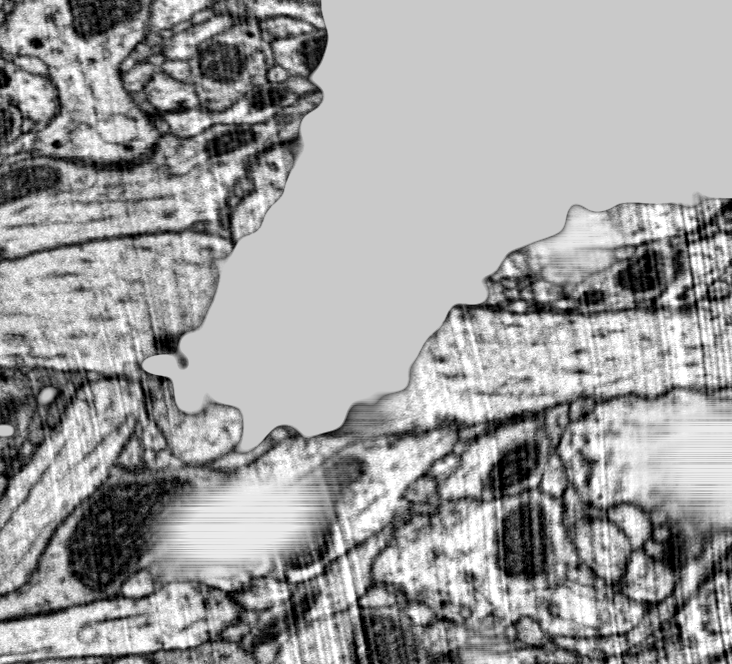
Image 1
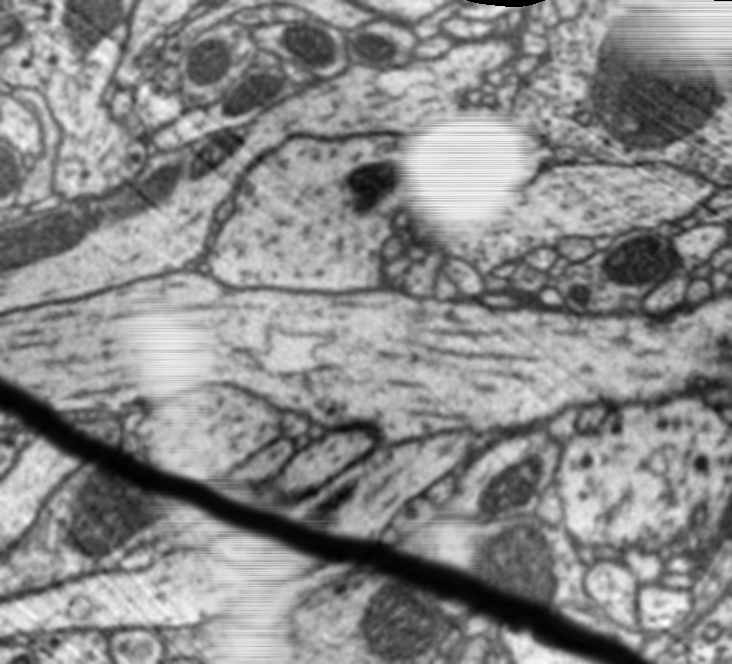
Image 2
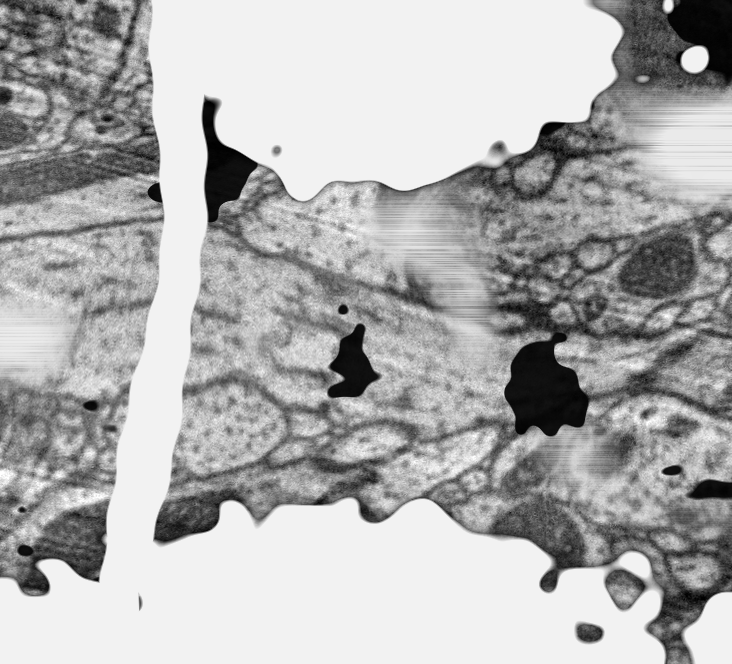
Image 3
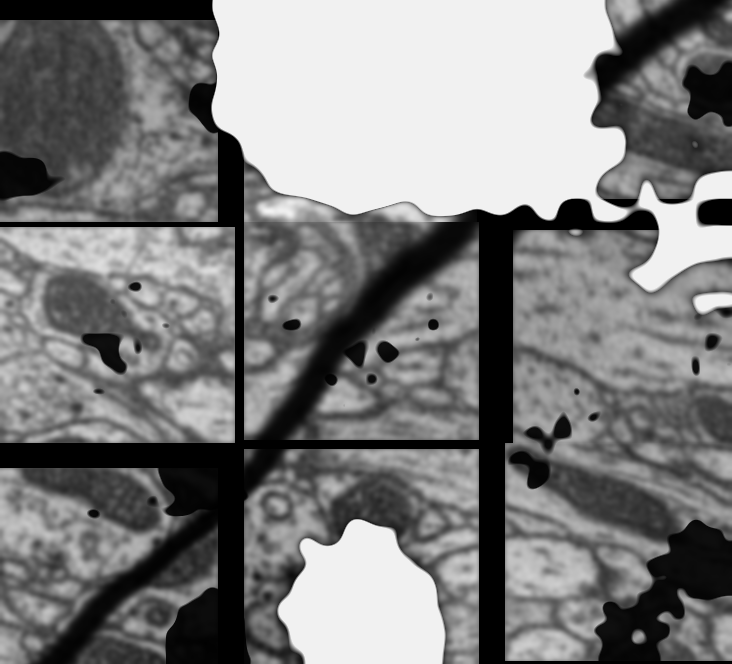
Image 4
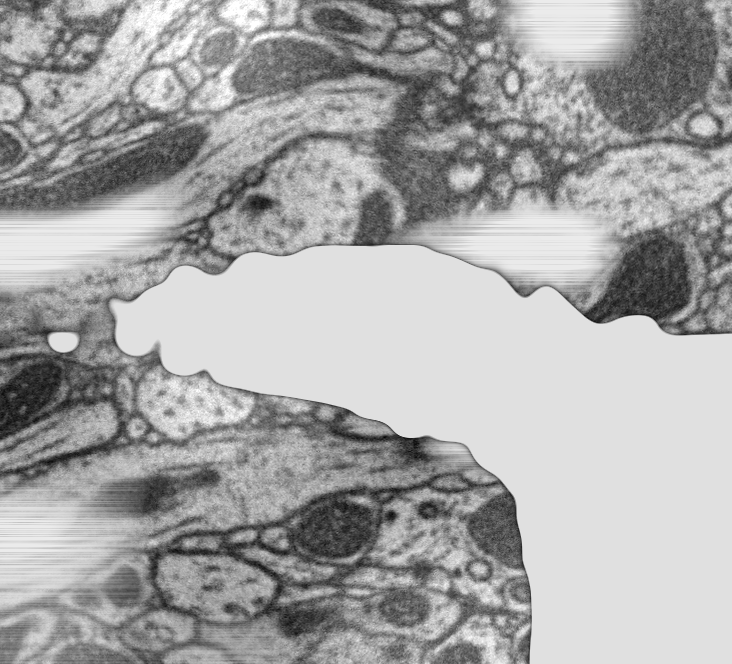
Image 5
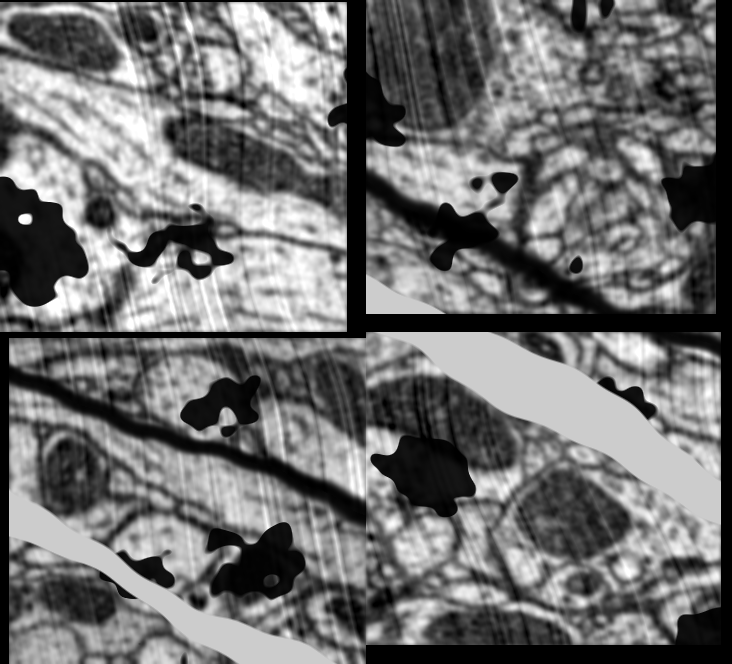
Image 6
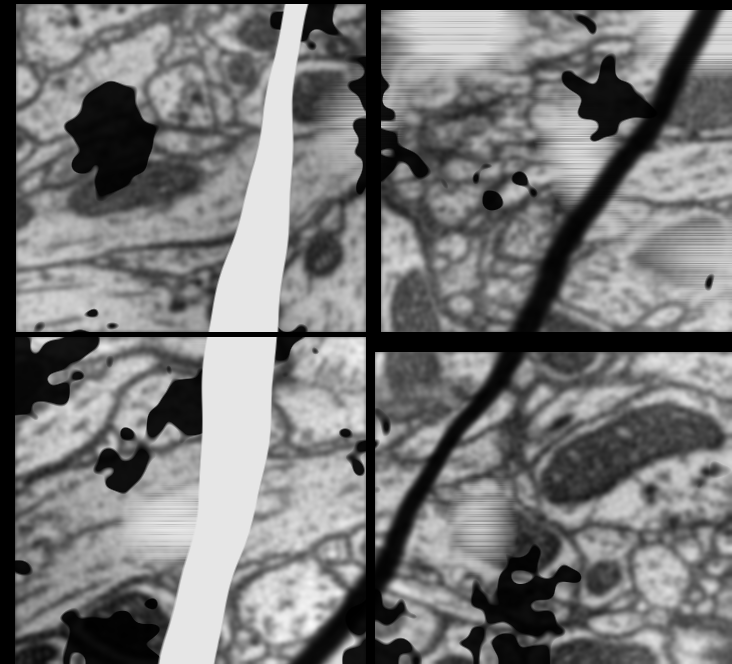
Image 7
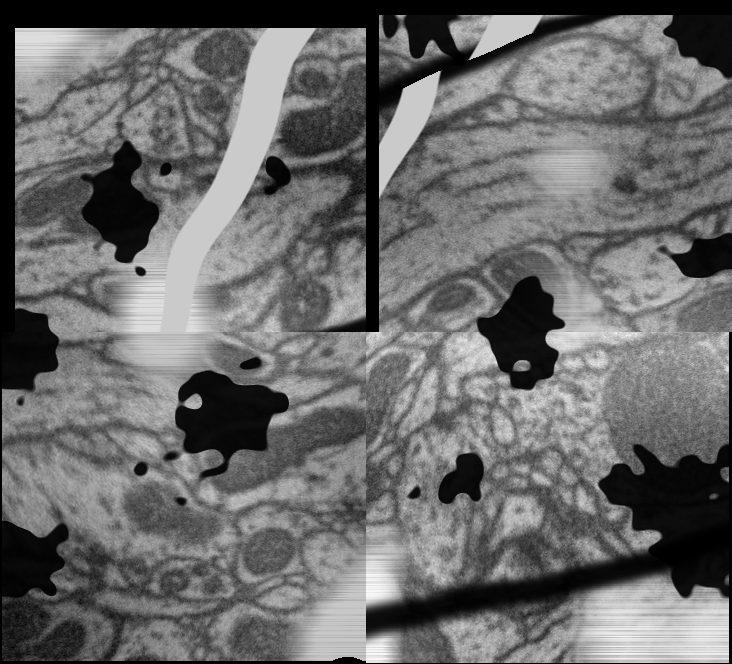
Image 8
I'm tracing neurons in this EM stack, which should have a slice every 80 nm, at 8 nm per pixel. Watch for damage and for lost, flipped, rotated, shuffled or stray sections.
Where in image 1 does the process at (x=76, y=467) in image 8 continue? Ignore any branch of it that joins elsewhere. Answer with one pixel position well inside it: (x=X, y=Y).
(x=519, y=558)

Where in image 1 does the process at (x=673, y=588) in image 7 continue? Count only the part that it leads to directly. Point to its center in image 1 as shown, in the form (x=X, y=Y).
(x=608, y=552)

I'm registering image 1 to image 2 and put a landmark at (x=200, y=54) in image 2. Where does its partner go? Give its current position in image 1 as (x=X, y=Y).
(x=214, y=54)

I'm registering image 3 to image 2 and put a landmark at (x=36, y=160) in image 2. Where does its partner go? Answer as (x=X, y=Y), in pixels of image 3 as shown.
(x=47, y=127)

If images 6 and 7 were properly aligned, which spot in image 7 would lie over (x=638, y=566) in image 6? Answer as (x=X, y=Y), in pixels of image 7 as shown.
(x=457, y=579)

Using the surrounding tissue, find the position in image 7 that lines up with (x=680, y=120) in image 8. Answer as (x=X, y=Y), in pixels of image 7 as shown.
(x=305, y=459)

